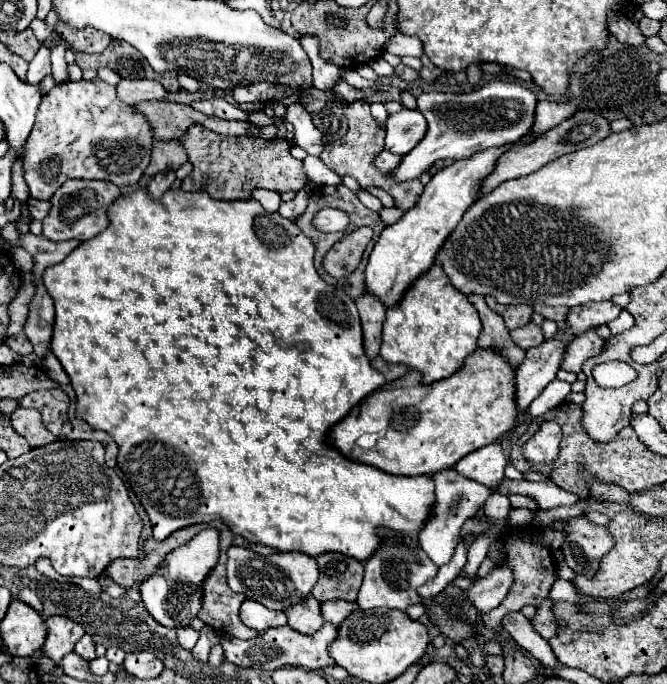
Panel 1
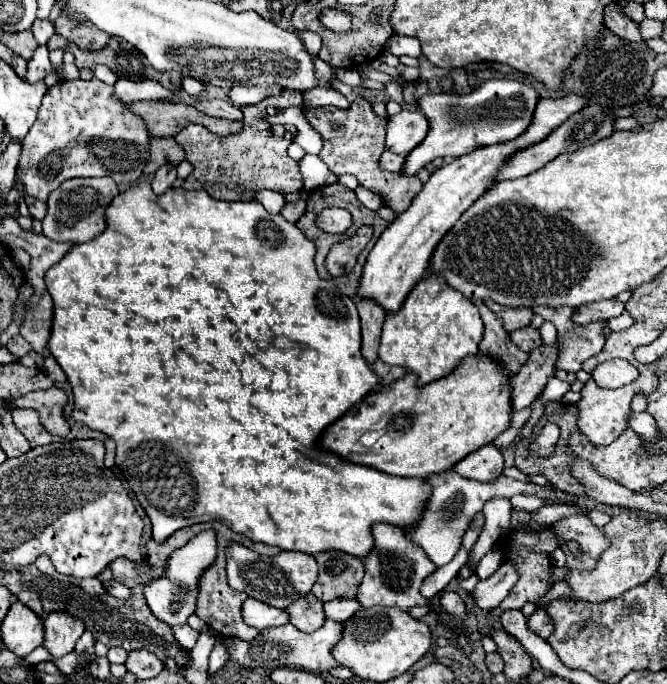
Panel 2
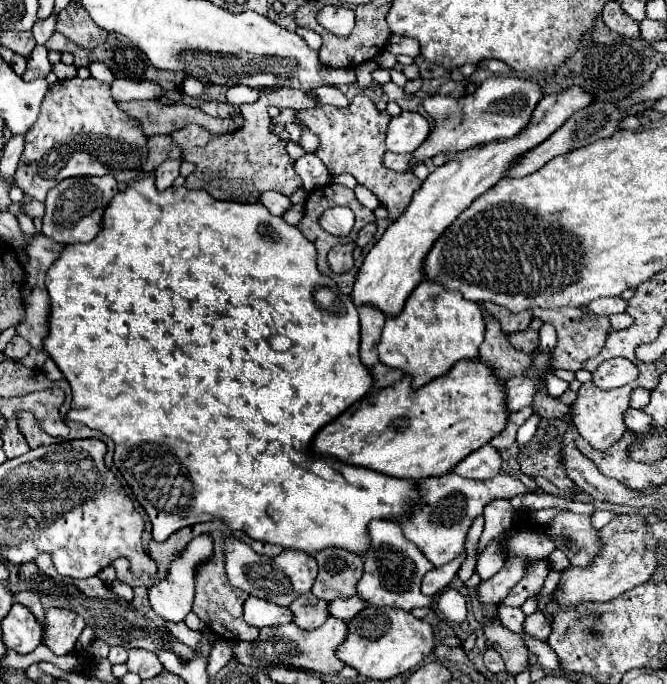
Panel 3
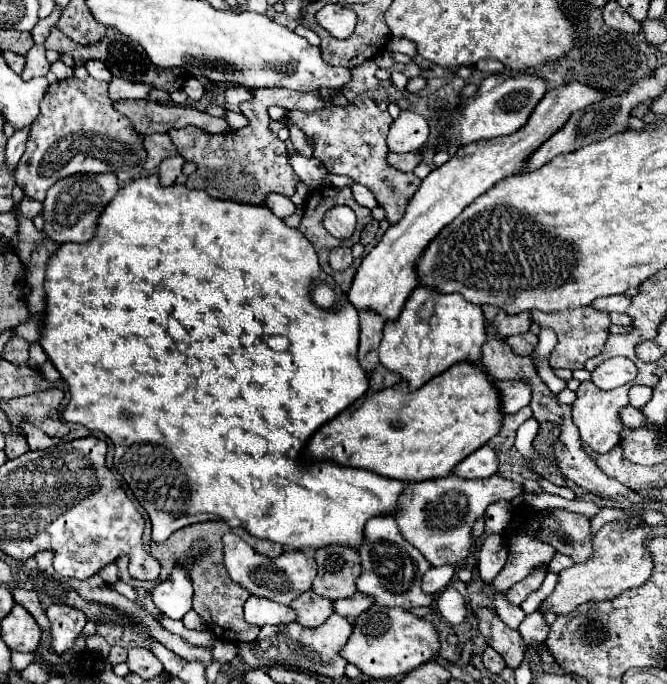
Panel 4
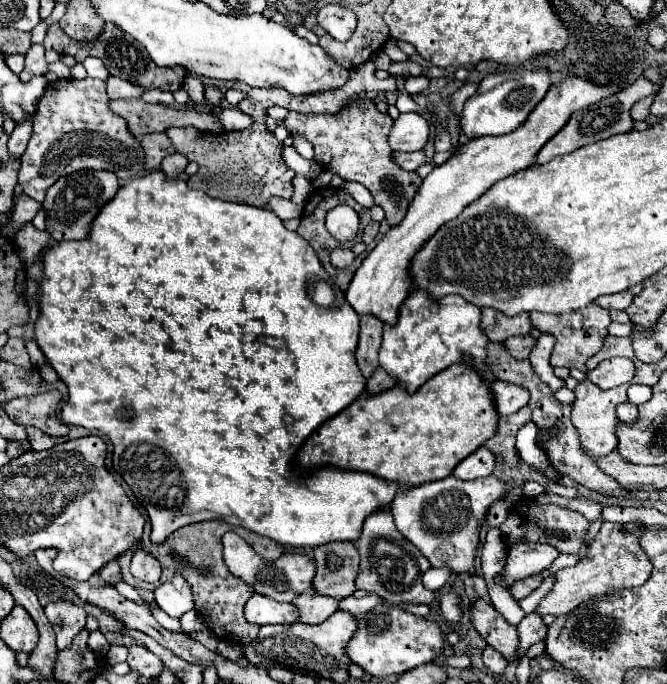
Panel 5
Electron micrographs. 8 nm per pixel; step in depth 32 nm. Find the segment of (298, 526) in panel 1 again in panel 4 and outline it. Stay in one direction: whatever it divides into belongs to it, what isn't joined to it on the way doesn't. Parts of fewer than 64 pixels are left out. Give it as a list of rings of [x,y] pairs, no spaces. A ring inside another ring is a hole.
[[[156,174],[150,178],[138,178],[118,190],[104,210],[104,216],[100,216],[100,228],[90,242],[60,246],[60,252],[56,252],[52,264],[48,264],[44,290],[48,304],[40,344],[62,378],[70,384],[72,400],[64,412],[64,420],[84,424],[90,430],[100,430],[114,442],[114,466],[148,512],[154,542],[164,542],[178,528],[198,520],[224,520],[230,528],[244,528],[256,538],[282,544],[286,550],[306,552],[332,544],[358,550],[364,544],[366,522],[372,516],[388,516],[396,512],[398,498],[404,494],[408,484],[362,468],[346,468],[334,462],[308,462],[304,456],[304,448],[312,434],[366,394],[368,374],[358,362],[358,310],[350,304],[348,296],[338,290],[336,282],[320,272],[314,246],[296,228],[288,228],[284,220],[274,216],[266,206],[238,204],[230,200],[222,202],[208,196],[204,190],[188,190],[184,184],[160,188]],[[318,284],[328,284],[336,292],[332,308],[320,308],[312,300],[312,292]],[[274,334],[290,340],[286,352],[274,352],[266,344],[266,338]],[[196,514],[200,514],[198,520],[188,518]]]

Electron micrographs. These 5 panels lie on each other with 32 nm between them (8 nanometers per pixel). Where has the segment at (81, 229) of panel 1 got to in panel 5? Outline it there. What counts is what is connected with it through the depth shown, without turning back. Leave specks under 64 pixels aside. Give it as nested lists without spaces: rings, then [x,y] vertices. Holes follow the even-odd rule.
[[[80,172],[60,178],[56,184],[52,184],[52,188],[48,188],[46,200],[42,202],[46,212],[46,232],[50,232],[52,240],[56,242],[86,240],[90,236],[94,218],[104,204],[114,198],[118,188],[118,178],[112,172]]]

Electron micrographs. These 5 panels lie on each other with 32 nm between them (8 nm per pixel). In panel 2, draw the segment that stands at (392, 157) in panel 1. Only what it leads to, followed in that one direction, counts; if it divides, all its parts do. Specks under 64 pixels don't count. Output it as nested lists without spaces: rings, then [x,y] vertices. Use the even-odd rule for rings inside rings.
[[[388,150],[382,152],[382,156],[380,156],[380,168],[382,170],[398,172],[400,170],[400,164],[404,164],[404,156],[394,154],[394,152],[388,152]]]

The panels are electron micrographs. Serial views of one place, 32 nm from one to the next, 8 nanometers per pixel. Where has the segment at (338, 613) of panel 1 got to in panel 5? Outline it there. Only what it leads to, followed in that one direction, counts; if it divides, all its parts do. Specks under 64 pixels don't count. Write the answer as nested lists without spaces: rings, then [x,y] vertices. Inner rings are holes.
[[[356,590],[350,598],[344,598],[344,600],[338,602],[338,610],[340,610],[340,612],[348,612],[348,614],[352,614],[354,618],[358,618],[358,616],[362,616],[364,612],[368,612],[370,608],[378,606],[378,604],[380,604],[380,600],[376,600],[376,596],[372,596],[372,594],[368,594],[368,592]]]

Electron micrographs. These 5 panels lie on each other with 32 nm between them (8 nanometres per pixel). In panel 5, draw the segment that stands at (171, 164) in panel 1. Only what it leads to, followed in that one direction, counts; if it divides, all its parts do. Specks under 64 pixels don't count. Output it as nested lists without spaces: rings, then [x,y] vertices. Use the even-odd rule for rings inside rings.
[[[148,134],[142,138],[142,148],[146,152],[146,170],[156,170],[164,156],[174,152],[174,146],[166,134]]]

